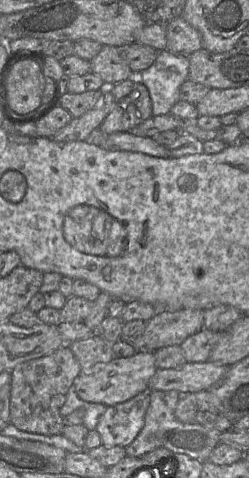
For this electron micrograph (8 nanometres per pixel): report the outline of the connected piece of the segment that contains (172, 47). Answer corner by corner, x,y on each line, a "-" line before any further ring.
182,16
166,24
166,50
172,54
189,57
203,48
200,32

